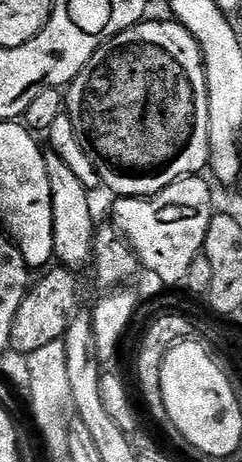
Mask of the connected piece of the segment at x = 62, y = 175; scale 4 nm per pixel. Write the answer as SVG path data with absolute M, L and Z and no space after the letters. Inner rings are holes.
M44 151L43 157L49 178L49 190L53 194L54 259L68 270L80 270L90 260L92 263L95 256L97 223L95 224L95 216L91 213L92 193L85 186L81 186L77 174L73 174L73 170L69 170L69 166L65 166L65 162L61 162L55 152Z

